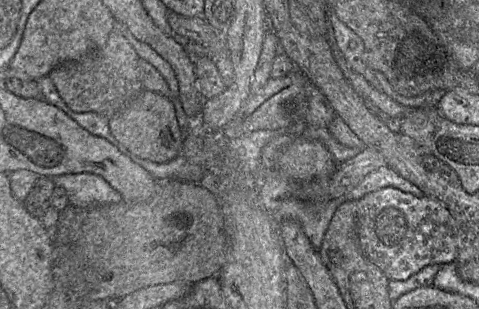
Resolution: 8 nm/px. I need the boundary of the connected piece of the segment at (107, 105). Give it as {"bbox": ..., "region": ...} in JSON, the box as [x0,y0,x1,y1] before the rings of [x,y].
{"bbox":[48,21,143,118],"region":[[[115,21],[115,27],[102,48],[82,59],[58,65],[48,77],[71,110],[78,113],[95,112],[111,118],[143,89],[138,59],[135,50],[122,35],[121,26]]]}

